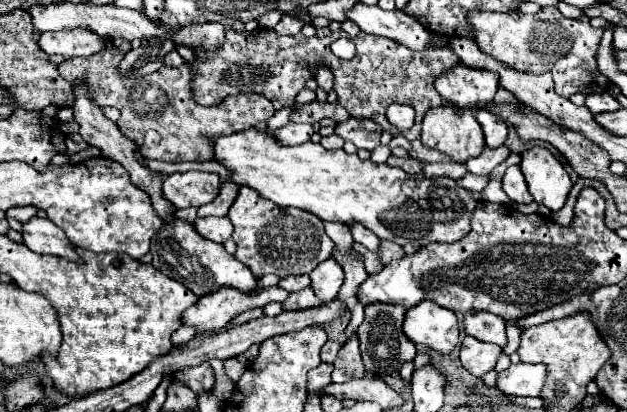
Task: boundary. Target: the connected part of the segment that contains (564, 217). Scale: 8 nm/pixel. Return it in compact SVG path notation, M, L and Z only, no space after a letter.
M579 177L579 179L575 181L575 185L573 185L571 191L569 191L569 197L567 197L563 209L559 209L557 213L551 213L553 221L557 221L557 223L561 223L561 225L569 225L569 221L573 219L573 207L575 207L575 201L577 201L577 193L581 191L581 187L583 187L585 183L587 183L587 177Z

